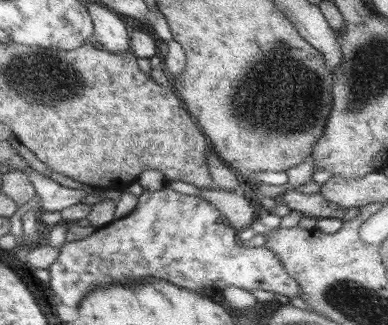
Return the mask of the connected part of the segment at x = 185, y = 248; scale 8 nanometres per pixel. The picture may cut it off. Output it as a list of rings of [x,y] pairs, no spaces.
[[[168,185],[159,191],[143,190],[138,197],[132,214],[113,220],[110,224],[96,229],[91,235],[81,240],[65,242],[59,248],[58,258],[47,268],[51,278],[51,289],[59,297],[61,303],[69,307],[77,307],[88,291],[111,283],[127,283],[127,281],[143,281],[147,277],[165,279],[167,283],[175,283],[189,291],[204,295],[204,289],[221,291],[234,285],[241,289],[263,289],[271,293],[280,293],[285,297],[300,297],[301,286],[285,271],[279,258],[265,246],[248,247],[237,244],[238,234],[234,227],[227,223],[217,223],[221,212],[217,211],[201,196],[185,195],[171,189]]]

